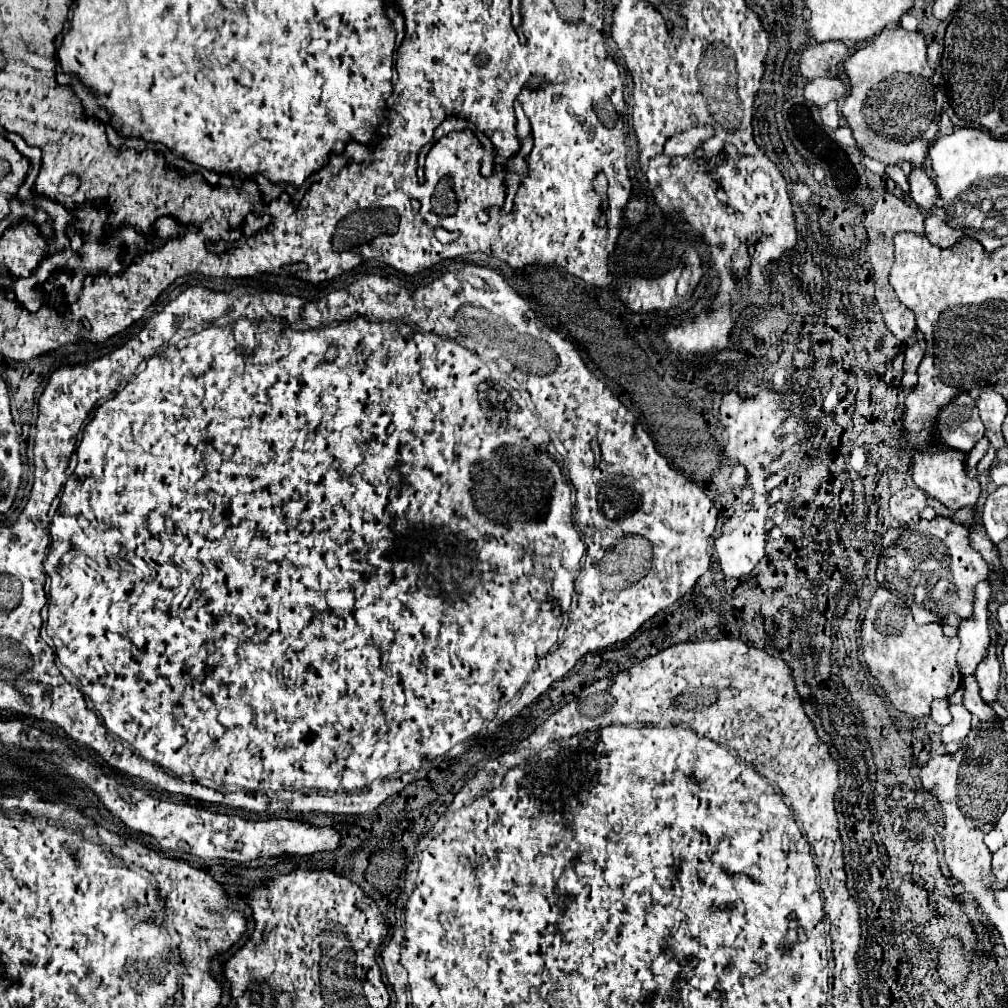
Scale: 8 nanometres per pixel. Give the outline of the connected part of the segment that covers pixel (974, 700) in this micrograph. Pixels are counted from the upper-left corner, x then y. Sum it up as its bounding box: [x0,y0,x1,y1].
[961,675,999,721]

